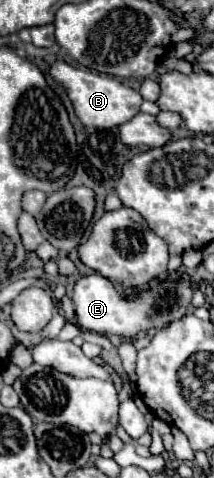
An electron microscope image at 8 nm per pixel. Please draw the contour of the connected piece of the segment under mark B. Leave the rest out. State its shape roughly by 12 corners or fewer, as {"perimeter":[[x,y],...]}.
{"perimeter":[[63,60],[51,78],[87,128],[115,128],[143,102],[109,74]]}

